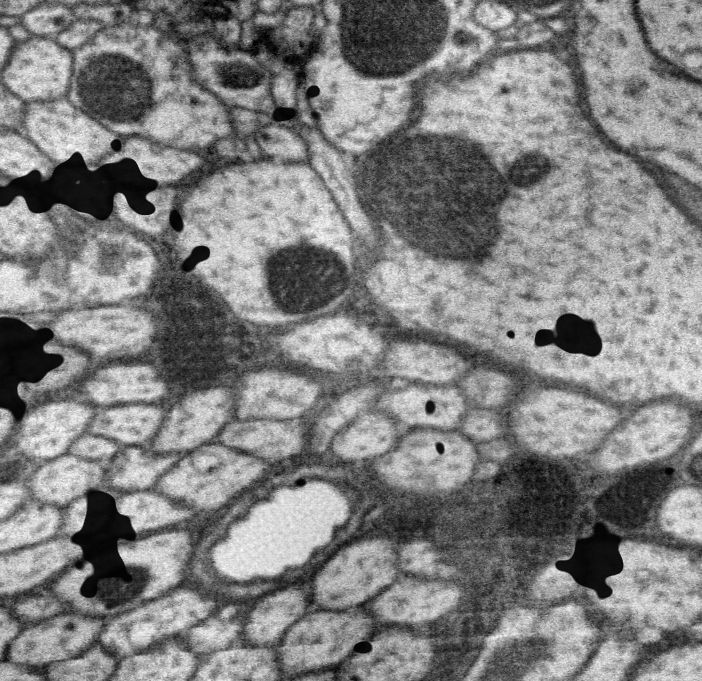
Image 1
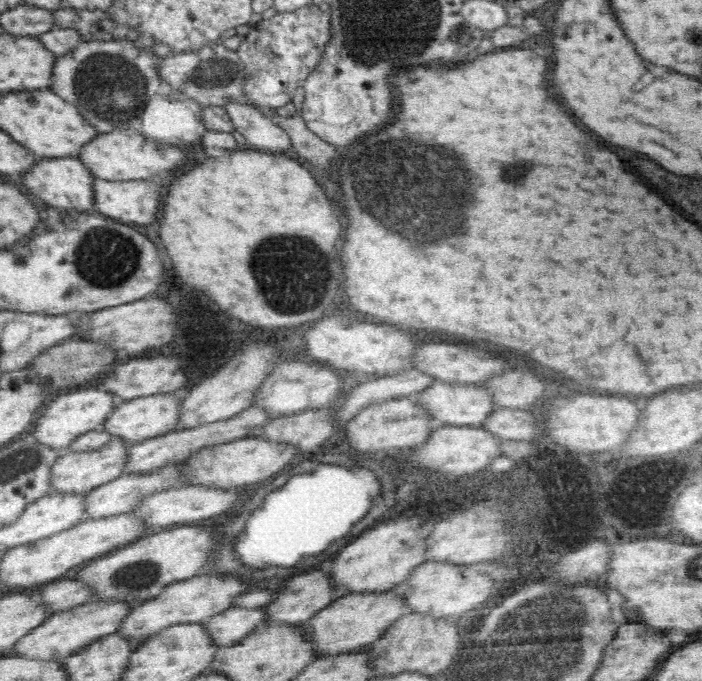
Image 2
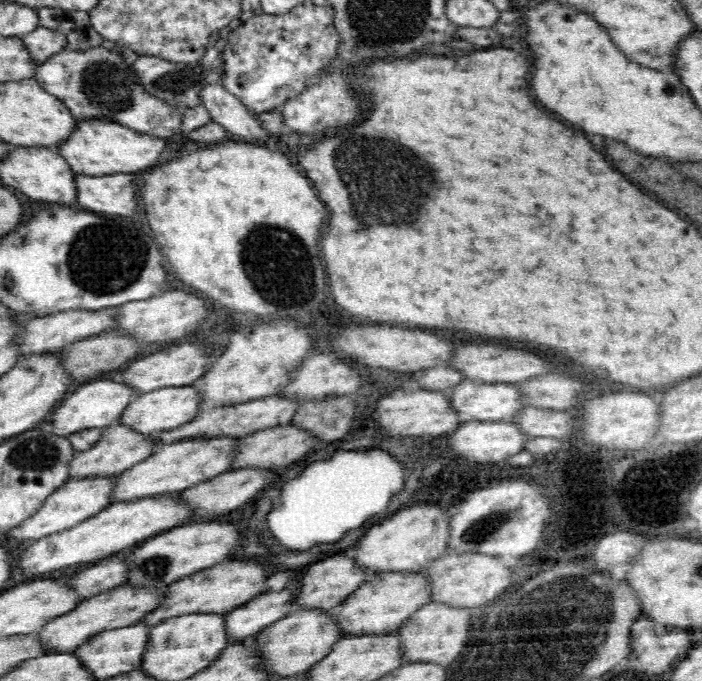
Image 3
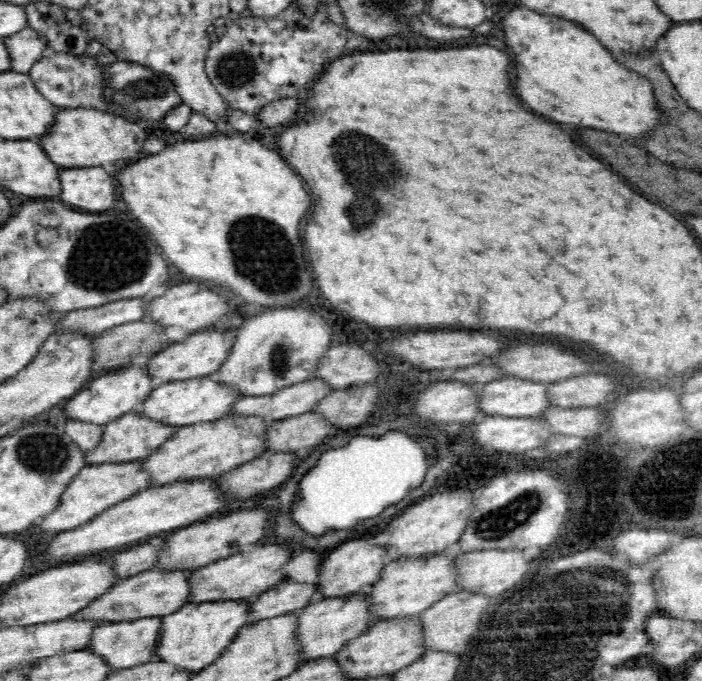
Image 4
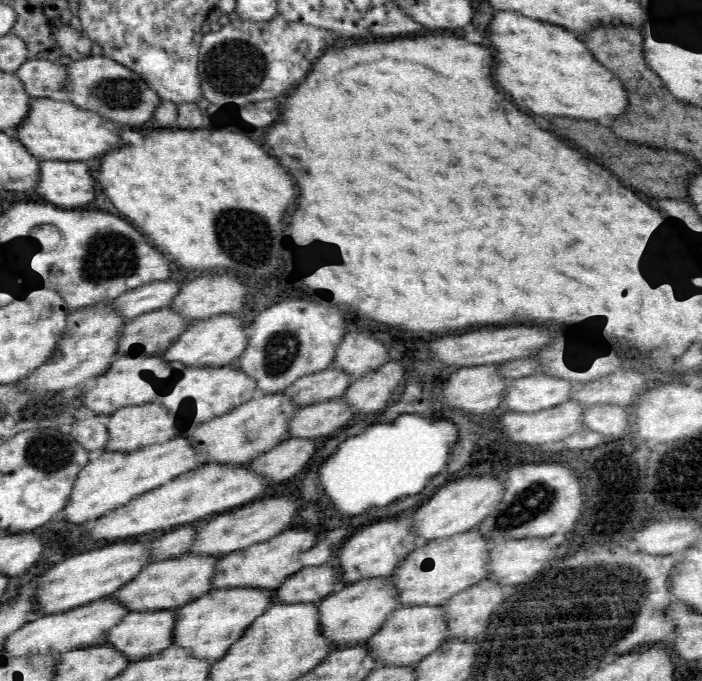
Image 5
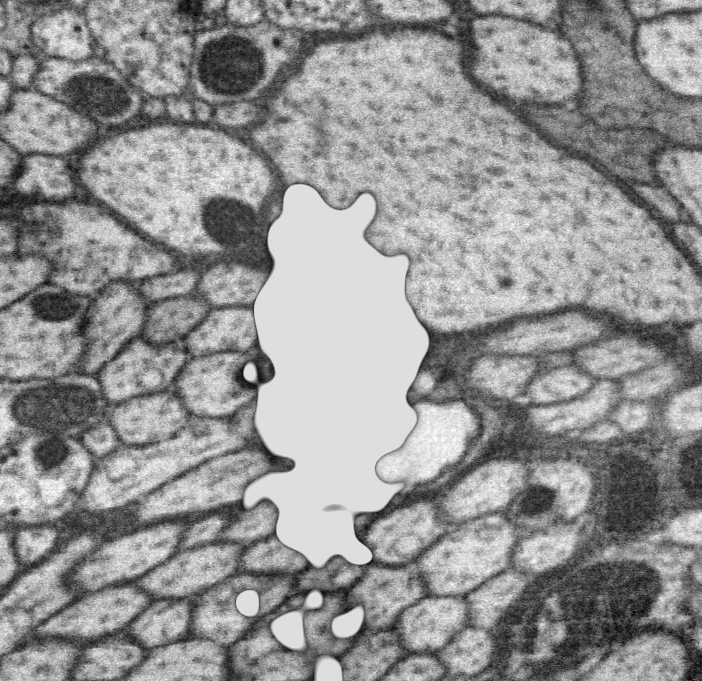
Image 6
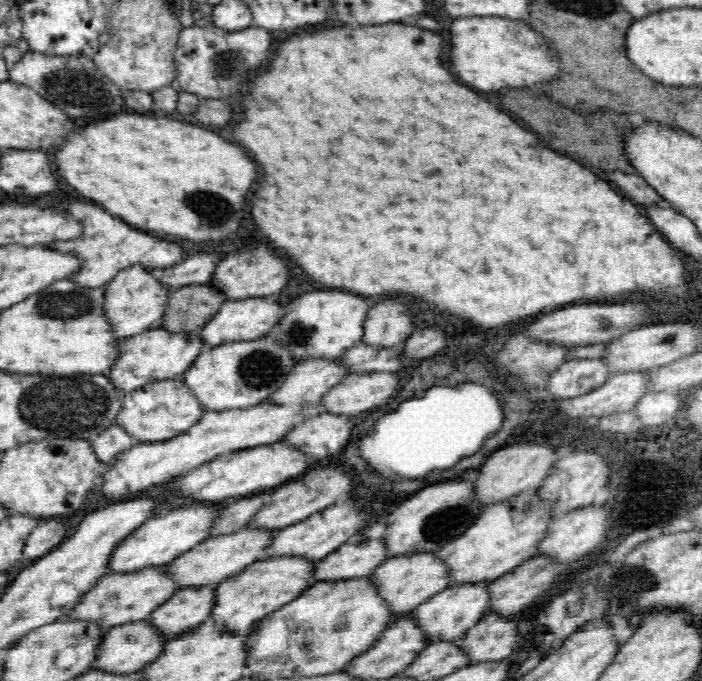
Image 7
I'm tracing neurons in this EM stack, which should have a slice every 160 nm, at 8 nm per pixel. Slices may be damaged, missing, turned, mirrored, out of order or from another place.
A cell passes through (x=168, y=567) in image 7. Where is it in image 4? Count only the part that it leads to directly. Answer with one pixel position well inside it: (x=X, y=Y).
(x=151, y=595)

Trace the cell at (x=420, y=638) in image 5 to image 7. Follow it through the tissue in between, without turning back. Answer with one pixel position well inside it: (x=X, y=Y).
(x=443, y=619)

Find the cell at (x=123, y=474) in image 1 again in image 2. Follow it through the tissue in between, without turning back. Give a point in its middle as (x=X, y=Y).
(x=171, y=450)

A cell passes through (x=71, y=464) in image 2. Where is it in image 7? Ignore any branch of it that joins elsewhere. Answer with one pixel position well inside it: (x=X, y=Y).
(x=164, y=409)

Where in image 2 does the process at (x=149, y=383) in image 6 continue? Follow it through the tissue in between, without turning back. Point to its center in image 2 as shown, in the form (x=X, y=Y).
(x=66, y=419)

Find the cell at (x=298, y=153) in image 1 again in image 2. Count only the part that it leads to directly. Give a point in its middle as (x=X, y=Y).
(x=255, y=128)

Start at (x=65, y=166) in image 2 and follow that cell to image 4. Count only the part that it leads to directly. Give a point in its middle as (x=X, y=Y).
(x=23, y=166)

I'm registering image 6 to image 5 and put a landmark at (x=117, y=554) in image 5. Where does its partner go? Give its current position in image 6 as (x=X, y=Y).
(x=117, y=554)

